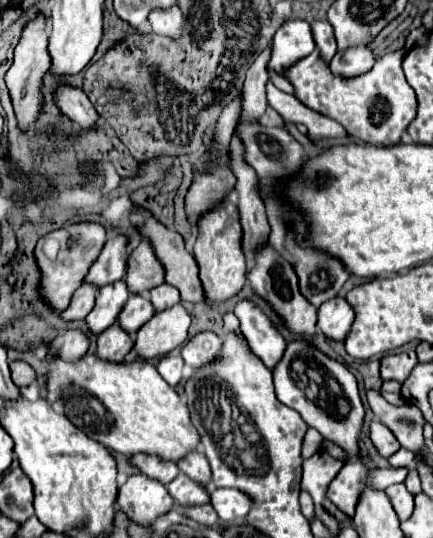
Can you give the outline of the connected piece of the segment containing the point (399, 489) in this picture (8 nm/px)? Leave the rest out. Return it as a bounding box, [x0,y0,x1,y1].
[385,483,413,521]

